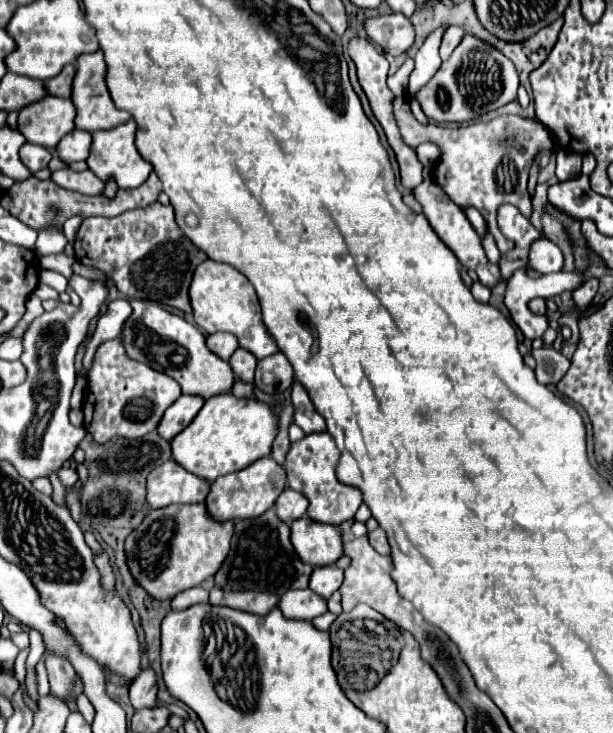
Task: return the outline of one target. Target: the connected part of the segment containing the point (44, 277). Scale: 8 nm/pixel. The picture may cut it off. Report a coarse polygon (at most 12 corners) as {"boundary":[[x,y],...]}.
{"boundary":[[50,272],[40,274],[40,282],[46,282],[56,292],[64,292],[68,286],[62,274]]}

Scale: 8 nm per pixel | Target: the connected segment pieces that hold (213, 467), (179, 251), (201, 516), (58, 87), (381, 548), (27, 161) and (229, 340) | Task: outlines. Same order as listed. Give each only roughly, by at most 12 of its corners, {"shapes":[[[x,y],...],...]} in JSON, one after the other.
{"shapes":[[[206,400],[172,460],[214,482],[268,456],[278,428],[260,400]],[[154,202],[86,218],[76,260],[124,296],[192,312],[206,254]],[[204,504],[150,510],[124,542],[132,578],[156,600],[200,586],[234,524]],[[66,64],[62,72],[44,82],[52,96],[70,96],[70,80],[74,64]],[[382,528],[370,532],[370,544],[380,554],[390,554],[386,532]],[[36,144],[20,148],[22,164],[34,174],[46,168],[50,152]],[[210,334],[206,344],[222,360],[238,348],[232,334]]]}

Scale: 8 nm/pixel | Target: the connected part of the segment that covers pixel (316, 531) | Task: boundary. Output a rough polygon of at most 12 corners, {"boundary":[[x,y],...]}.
{"boundary":[[308,516],[292,522],[290,538],[310,566],[344,554],[340,526]]}

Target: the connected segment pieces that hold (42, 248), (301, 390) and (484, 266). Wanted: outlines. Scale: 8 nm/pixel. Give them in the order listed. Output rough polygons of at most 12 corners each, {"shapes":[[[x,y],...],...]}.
{"shapes":[[[56,230],[38,234],[40,256],[60,254],[66,246],[64,234]],[[294,380],[294,422],[306,432],[326,430],[306,388]],[[436,182],[414,188],[438,238],[484,286],[500,282],[464,210]]]}

